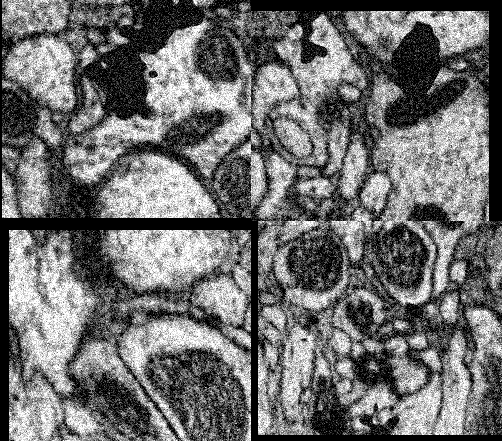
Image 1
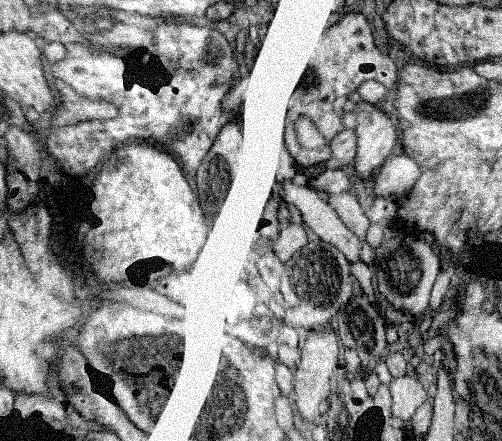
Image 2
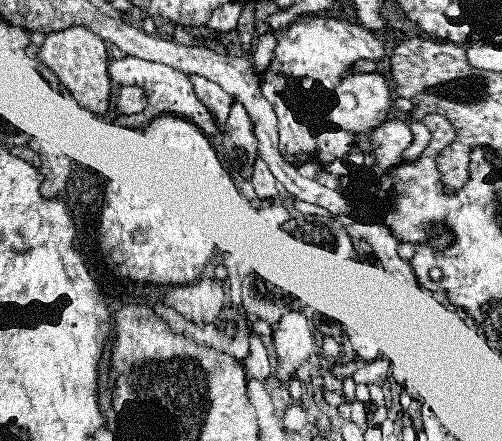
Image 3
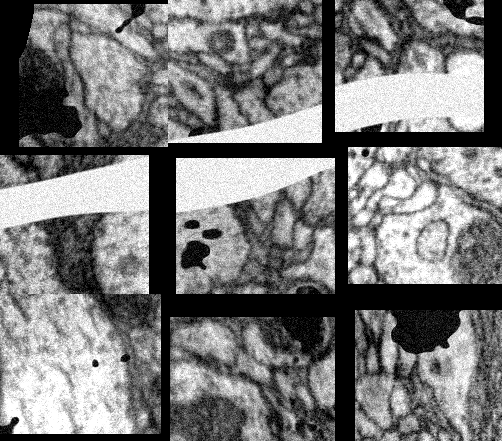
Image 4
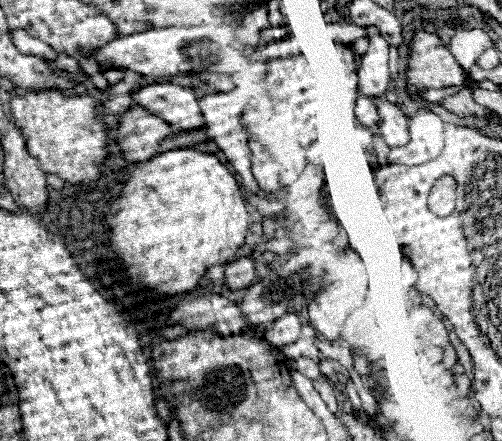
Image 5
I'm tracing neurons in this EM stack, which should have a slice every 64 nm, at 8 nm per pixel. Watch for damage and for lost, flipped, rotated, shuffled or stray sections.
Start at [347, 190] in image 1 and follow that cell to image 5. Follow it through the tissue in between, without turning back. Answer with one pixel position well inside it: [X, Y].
[374, 75]

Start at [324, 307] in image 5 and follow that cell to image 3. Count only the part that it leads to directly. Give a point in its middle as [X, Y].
[293, 339]

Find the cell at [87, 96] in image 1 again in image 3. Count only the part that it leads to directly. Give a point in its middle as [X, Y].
[131, 99]

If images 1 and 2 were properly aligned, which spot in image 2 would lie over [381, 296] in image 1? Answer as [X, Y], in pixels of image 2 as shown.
[382, 312]

